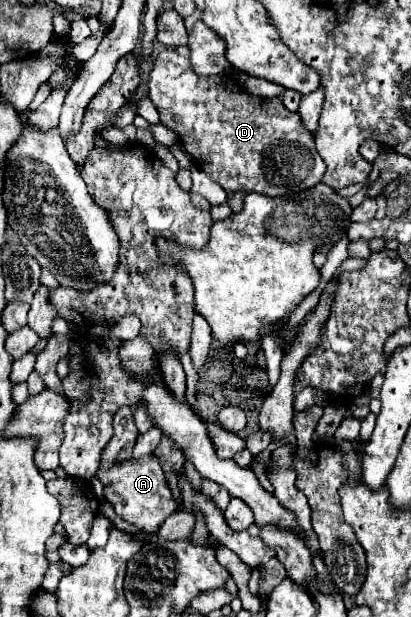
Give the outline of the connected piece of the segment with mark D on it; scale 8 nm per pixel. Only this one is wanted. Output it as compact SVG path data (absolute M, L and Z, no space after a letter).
M172 48L158 54L148 84L150 100L160 112L160 122L180 136L182 146L194 158L196 166L226 190L228 206L234 214L242 210L244 196L250 192L266 196L290 196L294 192L316 186L326 172L326 164L320 154L316 154L314 134L308 134L308 130L304 130L300 116L296 112L292 114L290 110L286 110L280 98L252 96L236 86L238 84L234 82L234 78L226 74L198 76L192 70L188 58L180 56Z

